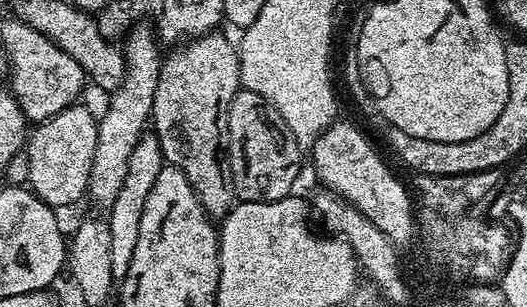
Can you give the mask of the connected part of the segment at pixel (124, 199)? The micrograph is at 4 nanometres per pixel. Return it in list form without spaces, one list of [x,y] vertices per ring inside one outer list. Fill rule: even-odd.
[[[144,132],[137,147],[133,147],[133,155],[129,155],[129,171],[121,182],[121,191],[117,191],[117,199],[105,217],[109,227],[109,256],[113,263],[113,275],[117,279],[122,279],[129,271],[133,250],[137,247],[137,234],[141,228],[141,211],[145,211],[145,199],[149,199],[149,191],[153,191],[153,183],[157,183],[157,175],[161,175],[164,167],[158,137],[154,132]]]

